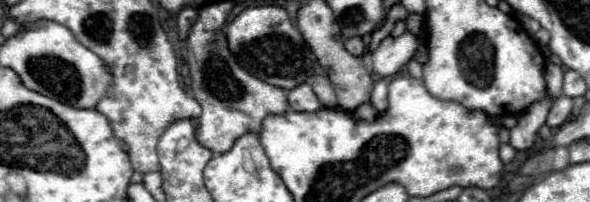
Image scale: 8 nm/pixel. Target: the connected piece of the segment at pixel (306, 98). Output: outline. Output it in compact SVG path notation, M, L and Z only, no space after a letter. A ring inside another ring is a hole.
M302 83L300 87L296 87L288 93L288 103L294 111L302 111L302 113L304 111L306 113L318 113L318 111L324 109L324 105L318 101L312 87L306 85L306 83Z

